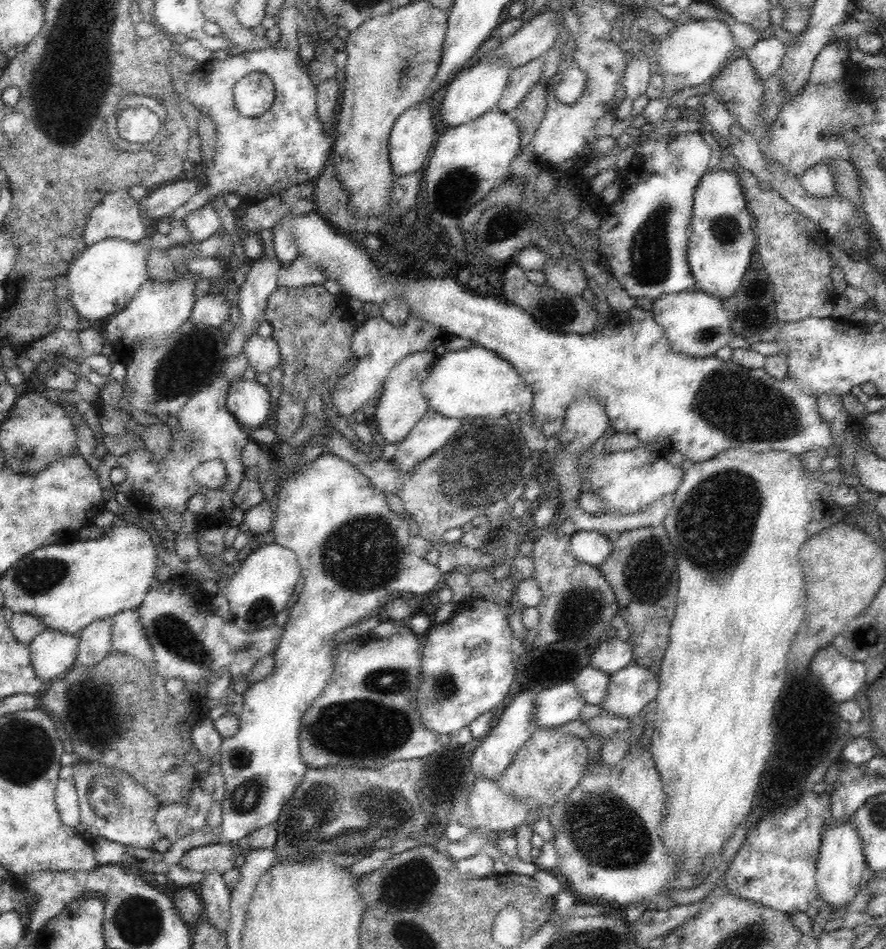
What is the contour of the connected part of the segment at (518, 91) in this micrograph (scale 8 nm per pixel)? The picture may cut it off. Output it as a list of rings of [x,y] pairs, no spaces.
[[[540,56],[514,68],[509,75],[509,82],[500,94],[500,100],[496,102],[495,110],[502,112],[514,112],[515,108],[520,104],[522,98],[526,96],[526,92],[534,87],[535,83],[541,78],[542,70],[544,69],[544,62],[546,56]]]

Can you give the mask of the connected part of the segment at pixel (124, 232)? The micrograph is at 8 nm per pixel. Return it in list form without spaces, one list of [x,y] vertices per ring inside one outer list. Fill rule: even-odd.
[[[126,189],[107,192],[89,214],[83,241],[92,246],[101,240],[122,239],[140,242],[152,230],[138,209],[138,200],[130,197]]]

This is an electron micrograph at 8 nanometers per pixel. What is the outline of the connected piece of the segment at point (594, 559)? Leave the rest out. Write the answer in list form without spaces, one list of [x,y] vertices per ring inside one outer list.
[[[580,530],[571,536],[572,555],[576,560],[586,562],[592,566],[600,567],[610,556],[614,543],[606,534],[596,530]]]

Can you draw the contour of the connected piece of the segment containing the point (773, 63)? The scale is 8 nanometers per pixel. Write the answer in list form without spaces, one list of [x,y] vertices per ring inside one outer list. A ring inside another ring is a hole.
[[[774,36],[766,40],[759,39],[748,51],[750,65],[763,82],[780,71],[786,48],[786,44]]]

